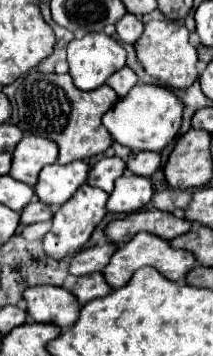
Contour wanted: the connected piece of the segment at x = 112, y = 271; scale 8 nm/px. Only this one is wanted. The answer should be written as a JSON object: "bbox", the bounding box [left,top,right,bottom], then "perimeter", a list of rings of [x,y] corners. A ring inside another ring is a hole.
{"bbox":[103,232,197,288],"perimeter":[[[141,232],[137,234],[131,242],[119,246],[119,250],[113,254],[109,266],[103,270],[103,274],[107,276],[107,282],[113,286],[113,288],[123,288],[129,280],[131,280],[131,274],[143,266],[153,266],[157,268],[165,278],[169,280],[175,280],[175,282],[183,282],[183,278],[187,276],[187,270],[195,268],[197,262],[195,262],[195,256],[191,256],[189,250],[175,250],[169,246],[169,242],[165,238],[159,238],[155,234],[149,234],[149,232]]]}

